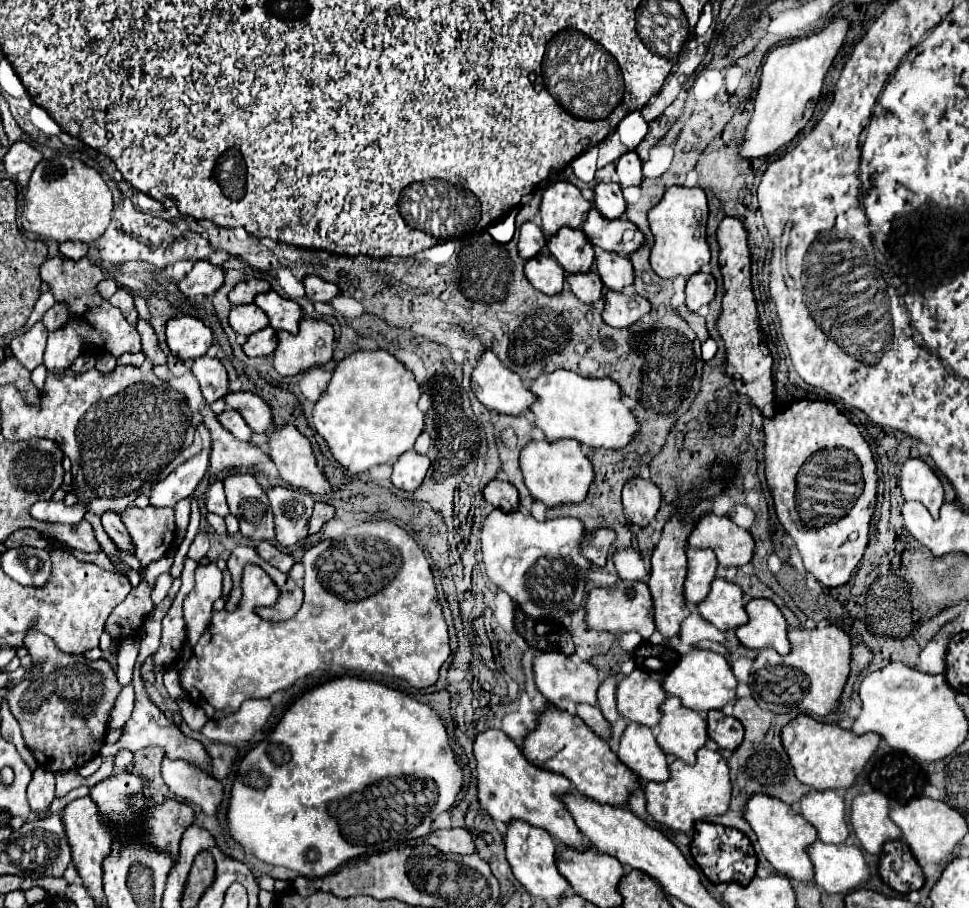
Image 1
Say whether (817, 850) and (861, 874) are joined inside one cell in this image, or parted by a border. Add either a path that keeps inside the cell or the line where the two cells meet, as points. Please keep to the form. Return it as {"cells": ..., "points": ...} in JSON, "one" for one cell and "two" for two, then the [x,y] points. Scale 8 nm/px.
{"cells":"one","points":[[841,855]]}

